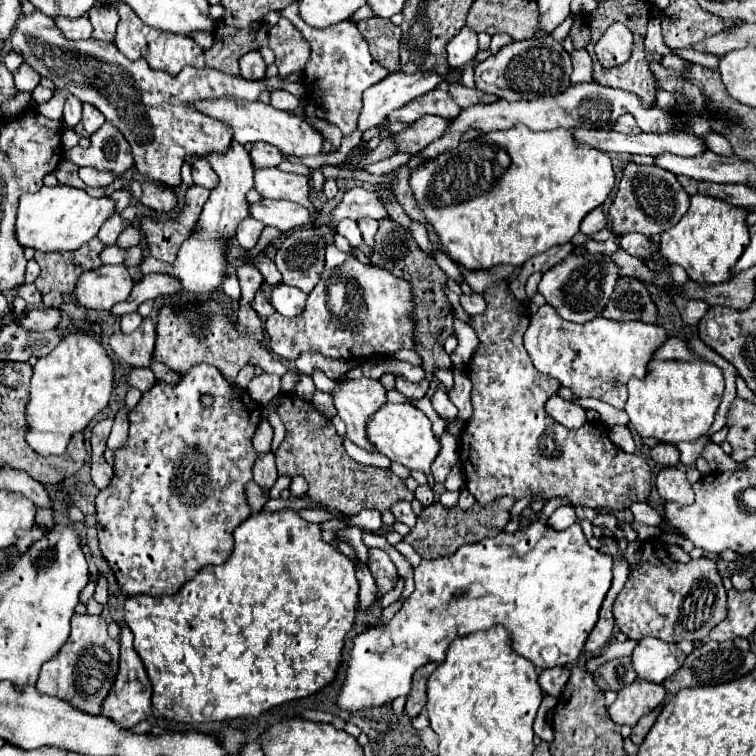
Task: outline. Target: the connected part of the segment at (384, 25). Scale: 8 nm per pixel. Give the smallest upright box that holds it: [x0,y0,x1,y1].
[358,18,402,72]

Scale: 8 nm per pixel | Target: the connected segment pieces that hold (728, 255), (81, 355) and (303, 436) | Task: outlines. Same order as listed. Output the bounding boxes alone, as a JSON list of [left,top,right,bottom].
[[660,196,748,284],[28,330,114,454],[274,394,414,516]]

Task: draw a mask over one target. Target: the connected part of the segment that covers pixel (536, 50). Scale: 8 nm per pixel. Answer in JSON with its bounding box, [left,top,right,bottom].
[474,36,570,100]

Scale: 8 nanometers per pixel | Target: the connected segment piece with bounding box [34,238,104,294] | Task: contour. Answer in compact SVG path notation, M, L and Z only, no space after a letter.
M92 240L92 244L86 244L84 248L76 252L36 252L34 260L40 264L40 276L36 278L36 286L40 294L46 292L60 292L60 294L70 294L76 278L84 270L94 270L100 268L100 250L104 246L100 240Z

